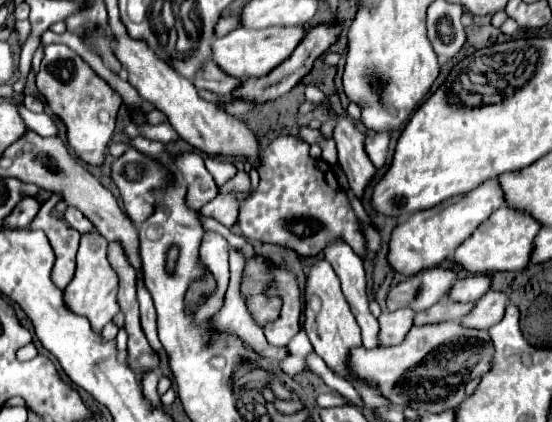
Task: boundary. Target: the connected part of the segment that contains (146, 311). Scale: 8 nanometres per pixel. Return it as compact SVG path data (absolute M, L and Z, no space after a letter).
M138 274L140 282L138 282L138 302L140 302L140 320L142 320L142 330L150 342L150 346L158 352L162 350L162 344L158 340L156 334L156 312L154 312L154 304L152 298L148 294L148 290L142 286L142 274Z

